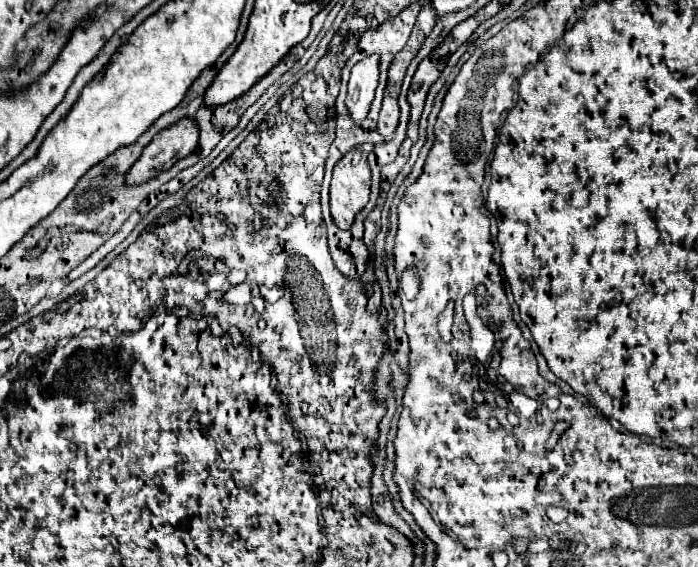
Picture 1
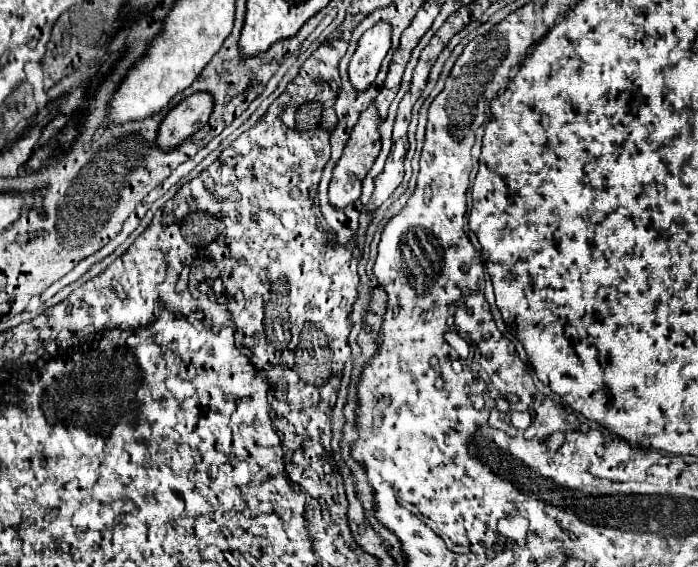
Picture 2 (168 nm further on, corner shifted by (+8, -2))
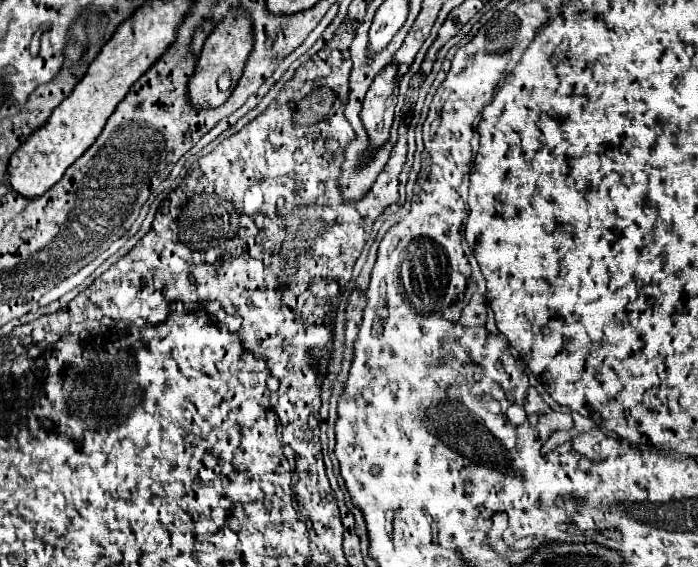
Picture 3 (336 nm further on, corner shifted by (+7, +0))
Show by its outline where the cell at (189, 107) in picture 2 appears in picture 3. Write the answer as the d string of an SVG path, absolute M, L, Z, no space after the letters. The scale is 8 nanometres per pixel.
M237 9L237 15L227 15L219 27L213 29L213 33L207 37L205 45L203 45L203 51L199 55L199 61L197 61L197 69L195 69L195 75L191 77L189 81L189 91L187 91L187 99L191 103L191 107L201 107L201 109L215 109L219 107L221 103L225 103L233 91L233 85L225 91L219 89L217 81L223 73L231 73L231 81L239 81L241 77L241 71L243 71L243 65L251 53L251 45L253 45L253 35L251 35L251 21L249 17Z

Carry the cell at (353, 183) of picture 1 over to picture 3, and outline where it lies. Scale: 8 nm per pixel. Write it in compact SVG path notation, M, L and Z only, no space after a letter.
M389 63L385 71L381 71L375 77L363 101L361 121L371 139L369 155L375 153L375 147L383 147L383 143L387 143L389 139L389 129L393 123L393 109L395 109L397 93L399 93L395 75L397 75L397 67Z

